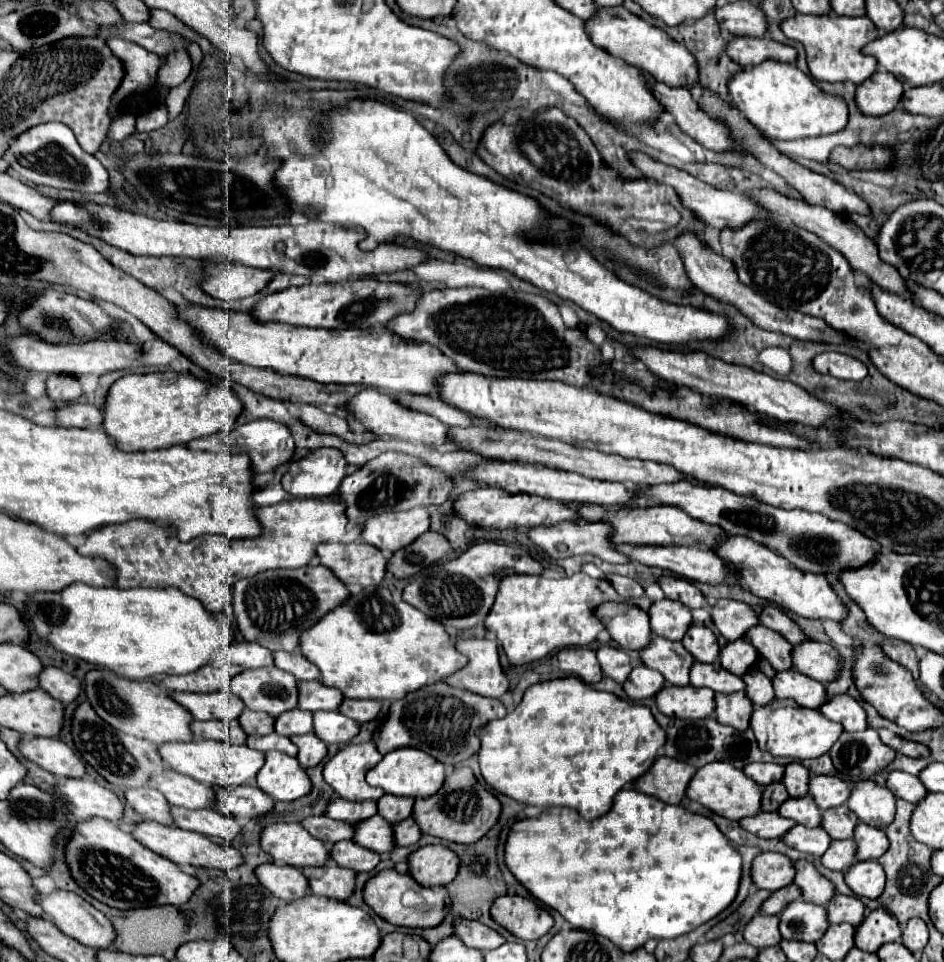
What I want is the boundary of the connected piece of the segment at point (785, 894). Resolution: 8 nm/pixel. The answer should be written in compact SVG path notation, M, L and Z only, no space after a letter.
M796 884L784 886L784 888L780 888L780 890L772 892L772 894L770 894L770 898L766 898L766 900L764 900L764 904L762 904L760 912L762 912L762 914L780 914L780 910L782 910L788 902L798 900L798 898L800 898L800 890L798 890L798 886L796 886Z

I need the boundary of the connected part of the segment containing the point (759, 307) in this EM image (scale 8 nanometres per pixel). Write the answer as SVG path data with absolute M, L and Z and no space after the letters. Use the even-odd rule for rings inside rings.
M686 232L686 234L680 234L674 242L672 242L680 256L682 256L682 262L684 262L684 268L688 272L688 278L706 294L722 300L722 302L728 302L728 304L734 304L742 314L746 314L756 326L764 328L764 330L772 330L772 332L780 332L780 334L786 334L786 336L792 336L792 338L798 338L798 340L812 340L812 342L850 342L842 332L836 332L834 328L830 328L824 320L820 318L814 318L814 316L808 316L808 314L802 314L802 312L796 312L796 310L784 310L780 306L774 306L770 304L768 300L760 298L752 288L744 286L738 276L736 276L736 268L732 266L730 260L722 258L720 254L716 254L710 246L702 244L700 238L692 232Z

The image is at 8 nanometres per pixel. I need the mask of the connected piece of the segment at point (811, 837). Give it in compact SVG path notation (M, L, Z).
M796 824L782 836L782 842L790 848L796 848L798 852L822 856L832 840L828 838L824 828L806 828L802 824Z

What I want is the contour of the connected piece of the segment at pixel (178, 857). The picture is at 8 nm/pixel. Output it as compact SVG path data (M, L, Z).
M142 820L138 824L134 824L134 830L130 832L140 844L144 844L146 848L154 850L156 854L162 854L164 858L170 858L174 864L190 864L190 866L204 866L204 868L220 868L220 870L234 870L240 866L242 856L240 852L236 852L230 846L218 846L214 844L208 836L198 834L198 832L190 832L190 830L182 830L178 826L166 826L154 820Z

